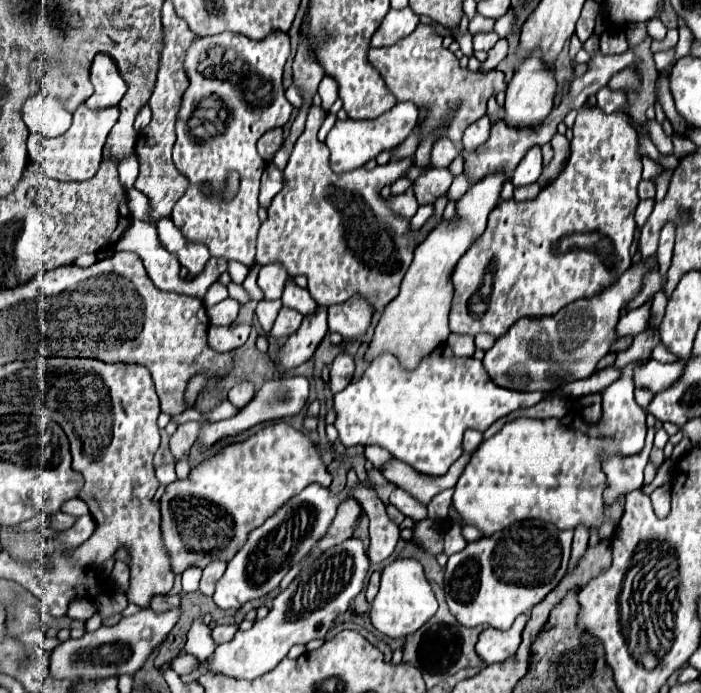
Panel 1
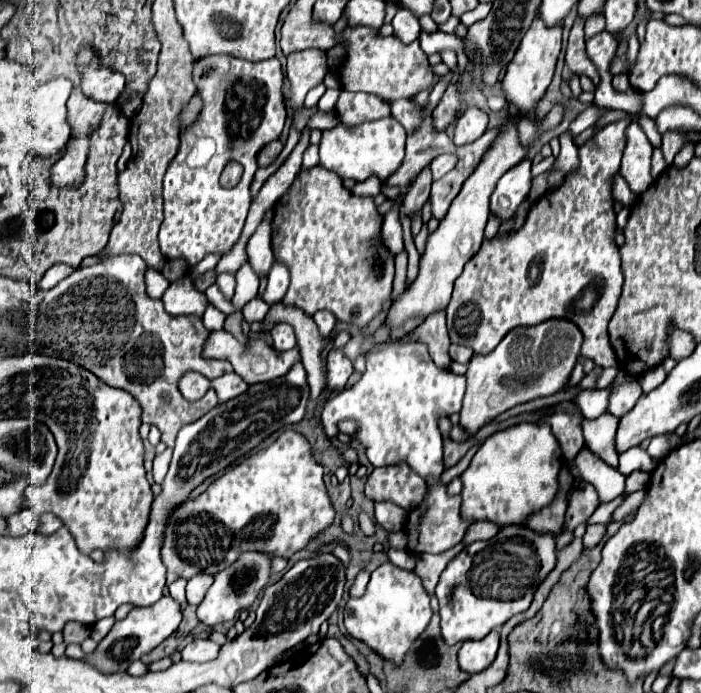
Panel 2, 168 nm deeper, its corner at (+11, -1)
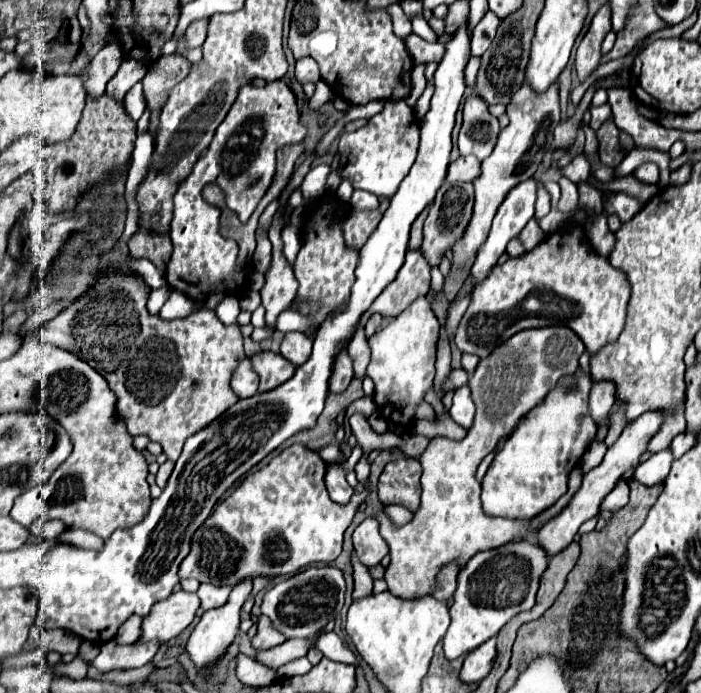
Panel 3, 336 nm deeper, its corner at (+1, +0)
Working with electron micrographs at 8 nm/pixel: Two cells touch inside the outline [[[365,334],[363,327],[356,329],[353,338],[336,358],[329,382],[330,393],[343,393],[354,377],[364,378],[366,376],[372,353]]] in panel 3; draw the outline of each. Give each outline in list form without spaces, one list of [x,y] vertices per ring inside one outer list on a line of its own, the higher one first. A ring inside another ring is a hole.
[[[359,327],[354,332],[353,338],[346,346],[347,353],[351,356],[354,367],[354,377],[364,378],[368,363],[370,362],[371,351],[368,345],[368,338],[363,327]]]
[[[346,349],[339,353],[334,365],[332,366],[332,375],[329,386],[330,393],[339,394],[347,389],[354,378],[354,367],[351,356]]]

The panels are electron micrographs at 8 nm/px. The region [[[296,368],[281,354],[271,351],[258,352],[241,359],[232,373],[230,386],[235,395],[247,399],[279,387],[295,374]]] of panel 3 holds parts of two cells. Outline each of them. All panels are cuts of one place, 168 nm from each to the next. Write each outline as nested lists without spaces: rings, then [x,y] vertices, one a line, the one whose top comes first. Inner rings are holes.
[[[271,351],[258,352],[250,357],[253,371],[259,376],[258,393],[271,391],[289,380],[295,374],[296,368],[287,362],[281,354]]]
[[[246,356],[235,366],[235,370],[231,376],[230,386],[235,395],[239,397],[239,400],[247,399],[258,393],[260,380],[259,376],[253,371],[250,357]]]

